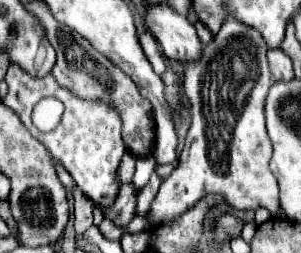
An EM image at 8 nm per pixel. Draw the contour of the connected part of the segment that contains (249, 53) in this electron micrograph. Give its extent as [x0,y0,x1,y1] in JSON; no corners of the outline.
[146,19,280,229]

